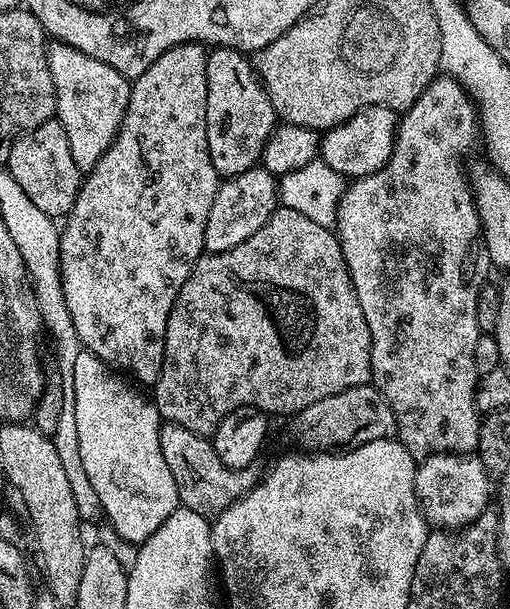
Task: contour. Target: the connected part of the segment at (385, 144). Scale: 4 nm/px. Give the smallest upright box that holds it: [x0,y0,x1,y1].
[319,106,398,178]

